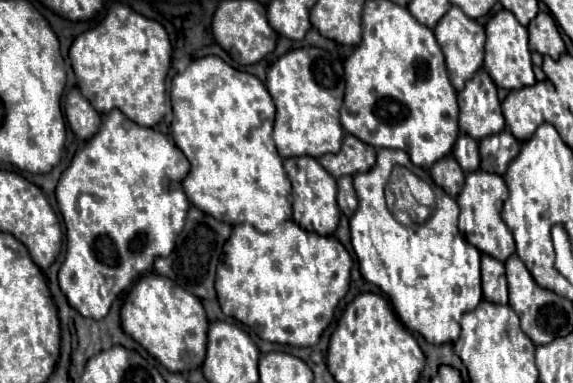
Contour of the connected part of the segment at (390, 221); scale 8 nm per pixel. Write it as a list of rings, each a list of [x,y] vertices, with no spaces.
[[[393,148],[377,150],[377,162],[369,172],[359,172],[353,176],[357,192],[357,210],[351,218],[351,244],[359,260],[359,270],[365,280],[379,286],[383,294],[391,300],[391,306],[399,320],[411,332],[419,332],[429,344],[455,342],[459,338],[459,320],[465,312],[473,310],[481,298],[481,274],[479,260],[481,252],[459,236],[457,216],[459,206],[443,188],[439,188],[427,170],[415,168],[415,174],[431,184],[437,202],[429,222],[403,226],[387,210],[383,188],[389,180],[393,166],[415,168],[407,152]]]

